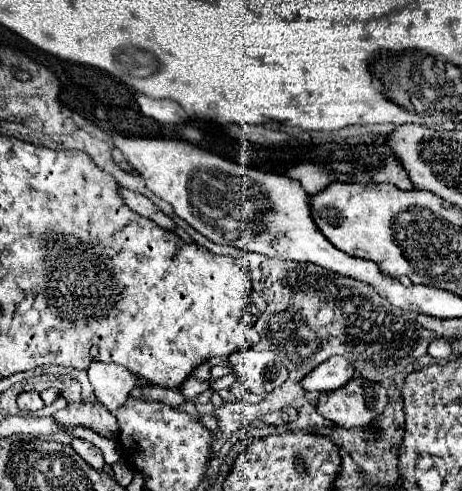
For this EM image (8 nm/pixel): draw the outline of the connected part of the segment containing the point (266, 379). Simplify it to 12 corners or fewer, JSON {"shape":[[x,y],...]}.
{"shape":[[236,351],[230,357],[244,391],[268,395],[286,381],[272,351]]}

